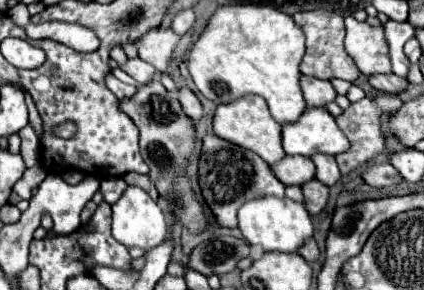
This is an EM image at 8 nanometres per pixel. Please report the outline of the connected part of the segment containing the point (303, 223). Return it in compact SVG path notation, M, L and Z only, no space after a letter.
M261 197L245 203L239 209L239 229L249 245L259 245L265 251L297 251L307 239L313 237L313 221L303 203L277 197Z

